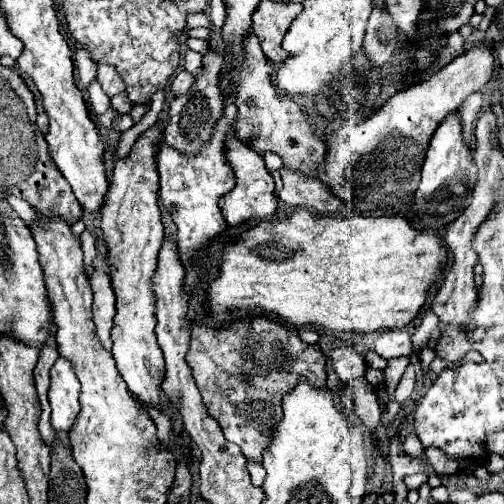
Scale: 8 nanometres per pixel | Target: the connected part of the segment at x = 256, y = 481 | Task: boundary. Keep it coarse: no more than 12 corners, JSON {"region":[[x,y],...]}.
{"region":[[248,463],[252,485],[264,483],[264,467],[260,463]]}

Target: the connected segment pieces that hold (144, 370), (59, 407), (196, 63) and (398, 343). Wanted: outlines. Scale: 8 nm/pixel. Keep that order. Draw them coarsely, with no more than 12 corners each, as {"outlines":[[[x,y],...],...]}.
{"outlines":[[[160,129],[116,161],[100,227],[112,357],[156,407],[164,357],[152,275],[164,235]],[[72,363],[50,369],[52,427],[68,433],[78,411],[80,383]],[[184,51],[182,69],[200,71],[200,53]],[[381,333],[374,342],[384,359],[410,357],[408,333]]]}

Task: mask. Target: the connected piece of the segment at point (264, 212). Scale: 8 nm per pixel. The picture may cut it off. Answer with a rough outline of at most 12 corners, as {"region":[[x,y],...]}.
{"region":[[226,143],[236,187],[220,199],[228,227],[272,219],[278,201],[264,159]]}

